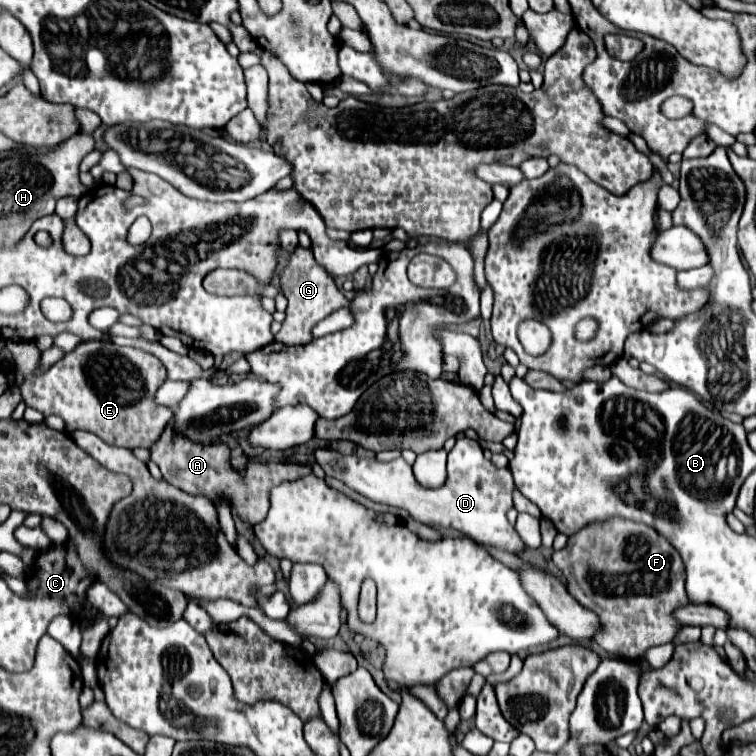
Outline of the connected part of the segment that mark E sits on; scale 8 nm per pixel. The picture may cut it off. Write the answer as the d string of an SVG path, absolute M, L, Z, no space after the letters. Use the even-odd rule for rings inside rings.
M13 337L5 347L23 373L19 389L25 405L41 411L45 417L59 415L67 431L91 431L117 447L151 447L173 417L173 409L153 401L157 389L167 379L165 367L157 357L137 347L121 347L111 341L85 341L43 373L39 373L41 353L33 341Z

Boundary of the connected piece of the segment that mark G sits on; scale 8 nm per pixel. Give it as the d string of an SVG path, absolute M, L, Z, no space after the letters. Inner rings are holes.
M303 247L295 249L289 265L283 269L281 289L289 301L289 305L287 305L287 319L283 323L283 329L277 333L275 339L285 345L307 345L309 341L313 341L311 329L321 319L325 319L329 313L333 313L339 307L349 307L349 299L337 289L333 277L327 273L327 269L321 267L315 261L313 253Z

